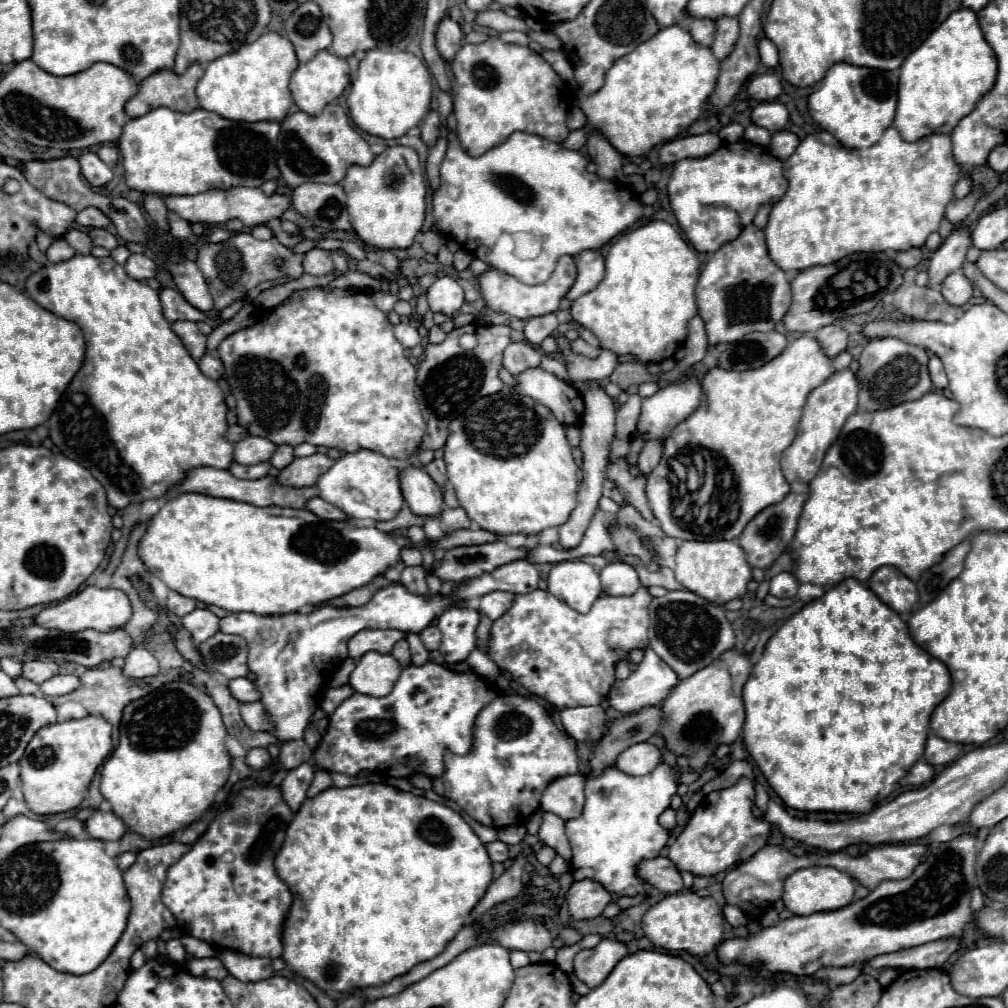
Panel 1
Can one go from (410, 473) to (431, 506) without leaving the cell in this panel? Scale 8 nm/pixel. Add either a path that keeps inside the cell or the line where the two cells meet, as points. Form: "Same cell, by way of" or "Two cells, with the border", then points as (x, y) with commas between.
Same cell, by way of (419, 494)

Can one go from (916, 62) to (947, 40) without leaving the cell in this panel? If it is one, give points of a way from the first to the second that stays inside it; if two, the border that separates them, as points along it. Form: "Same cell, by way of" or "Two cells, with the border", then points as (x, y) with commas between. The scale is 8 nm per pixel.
Same cell, by way of (937, 53), (938, 42)

